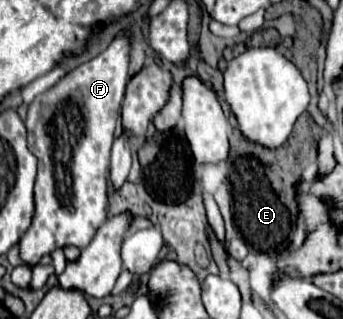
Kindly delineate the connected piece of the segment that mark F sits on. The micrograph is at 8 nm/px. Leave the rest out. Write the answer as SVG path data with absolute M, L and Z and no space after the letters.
M119 31L111 45L101 51L91 61L69 71L61 77L53 87L37 95L27 109L25 127L29 135L29 151L37 157L37 181L35 181L35 213L29 229L21 237L21 259L27 265L37 265L43 255L49 255L57 247L73 245L73 247L87 247L95 237L97 229L107 219L109 197L107 197L107 171L109 171L109 151L115 139L115 127L119 119L119 107L123 101L125 85L129 79L129 51L131 43L125 31Z

